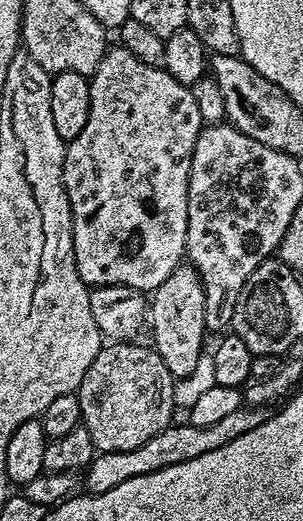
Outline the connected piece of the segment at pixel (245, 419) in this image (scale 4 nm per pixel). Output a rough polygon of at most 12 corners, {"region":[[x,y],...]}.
{"region":[[244,406],[209,426],[172,423],[137,450],[100,452],[86,491],[113,490],[257,430],[267,408]]}

